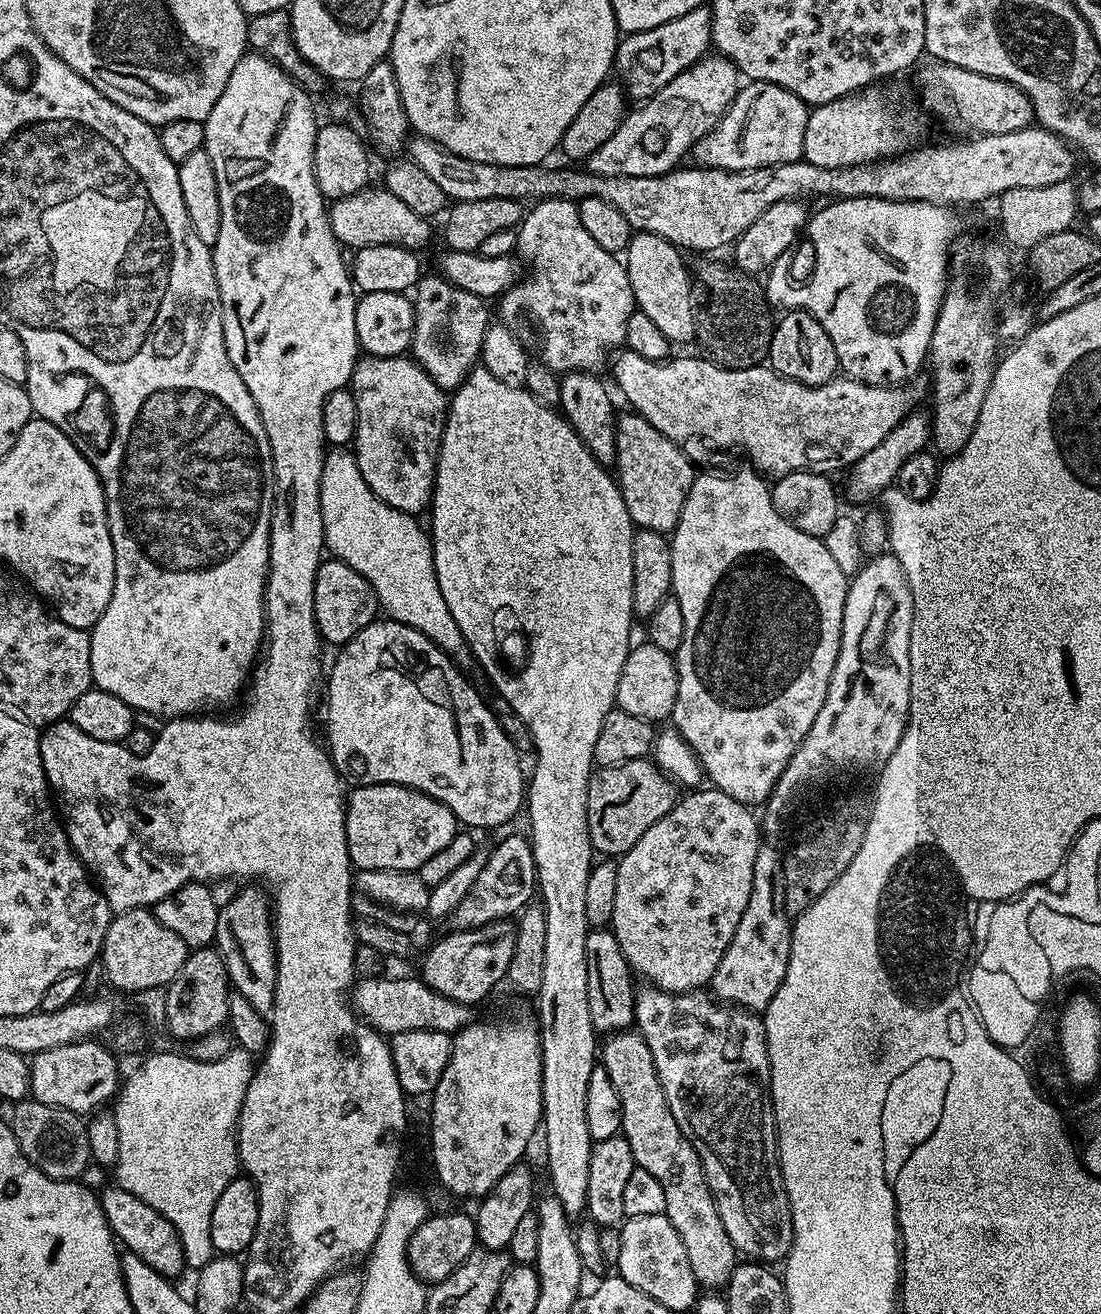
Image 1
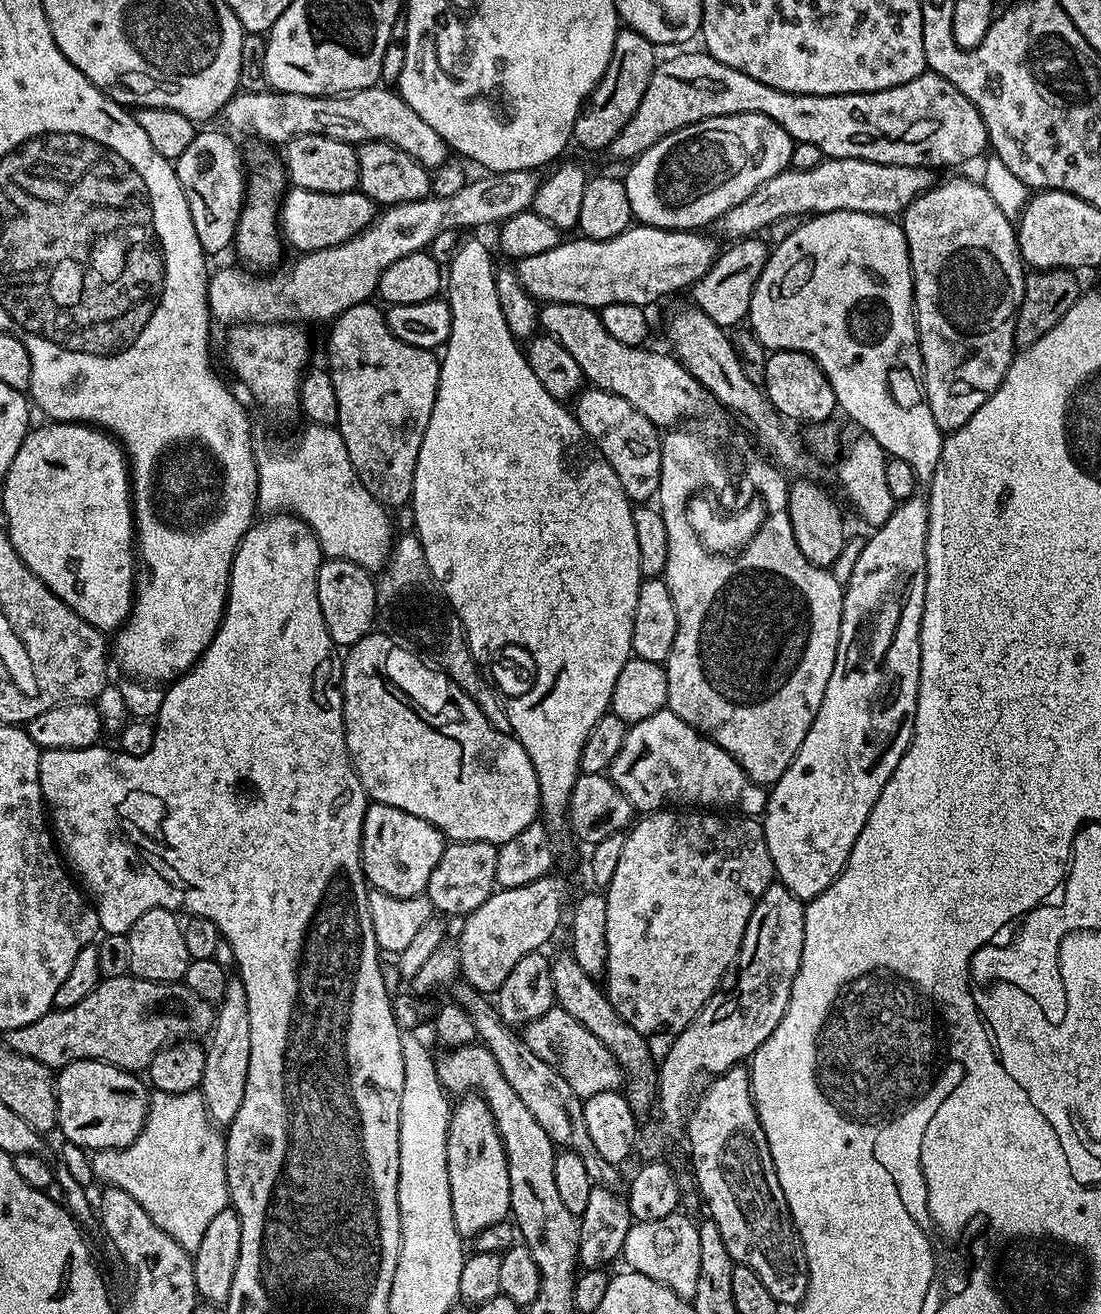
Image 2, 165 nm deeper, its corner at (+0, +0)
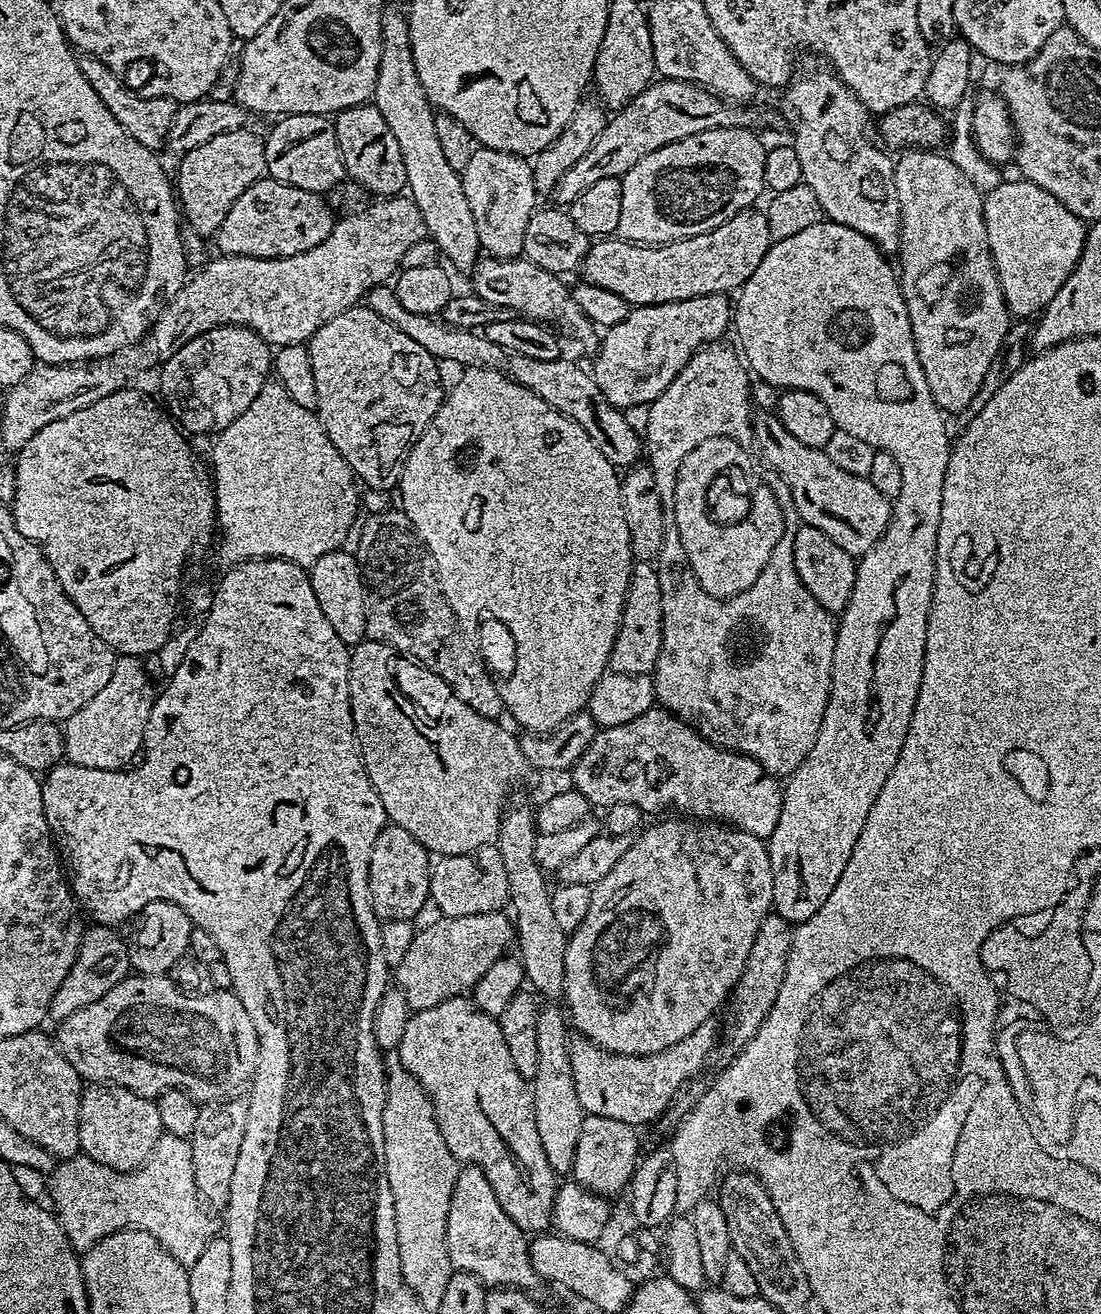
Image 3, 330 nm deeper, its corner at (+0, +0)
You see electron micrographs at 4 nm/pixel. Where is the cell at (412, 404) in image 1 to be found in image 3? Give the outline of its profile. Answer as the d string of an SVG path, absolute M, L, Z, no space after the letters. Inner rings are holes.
M367 306L347 308L342 314L330 318L330 322L326 322L326 326L318 329L306 343L310 354L310 366L314 366L314 382L318 389L318 406L314 411L320 417L330 442L334 442L338 454L342 454L342 458L350 466L352 475L361 485L369 484L370 487L377 488L380 492L386 491L387 488L395 489L400 483L400 475L410 450L416 445L418 438L424 433L426 426L434 418L434 414L444 401L446 384L440 381L441 365L432 357L430 350L418 346L418 342L414 342L414 338L402 334L402 330L398 330L398 326L390 326L390 322L386 322L386 318L378 318L378 314L374 314L374 310L370 310Z

